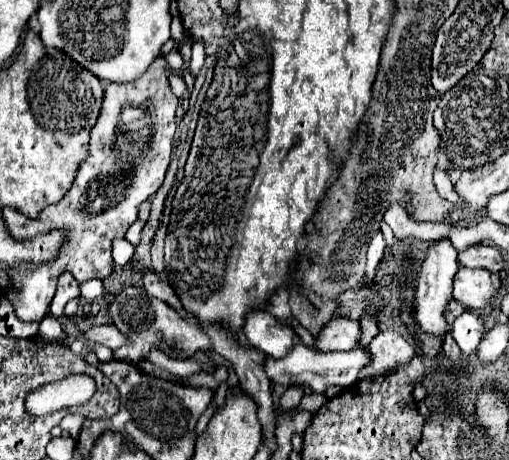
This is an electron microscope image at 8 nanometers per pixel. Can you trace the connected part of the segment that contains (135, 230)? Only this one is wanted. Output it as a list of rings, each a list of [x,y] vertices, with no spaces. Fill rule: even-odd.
[[[136,220],[135,223],[130,226],[128,231],[126,232],[125,238],[130,241],[133,245],[137,245],[140,241],[141,232],[145,223],[141,220]]]

